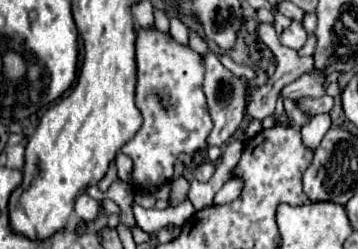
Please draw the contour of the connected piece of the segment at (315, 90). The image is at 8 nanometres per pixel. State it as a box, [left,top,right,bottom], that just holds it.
[282,71,326,99]

